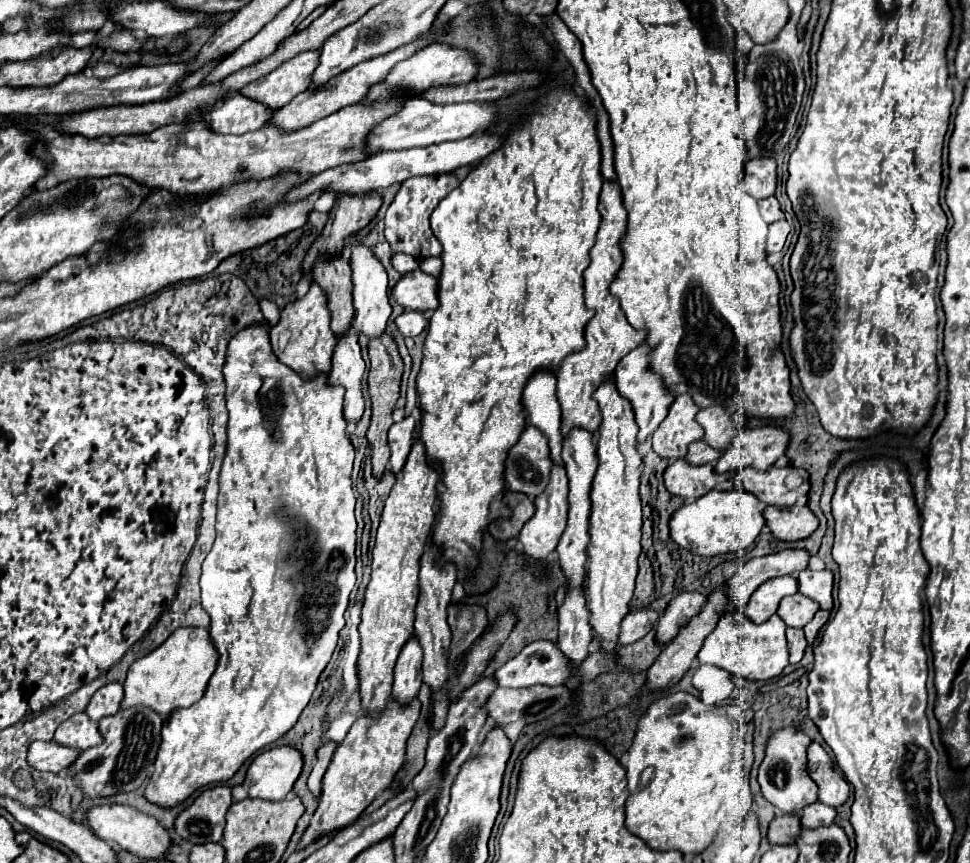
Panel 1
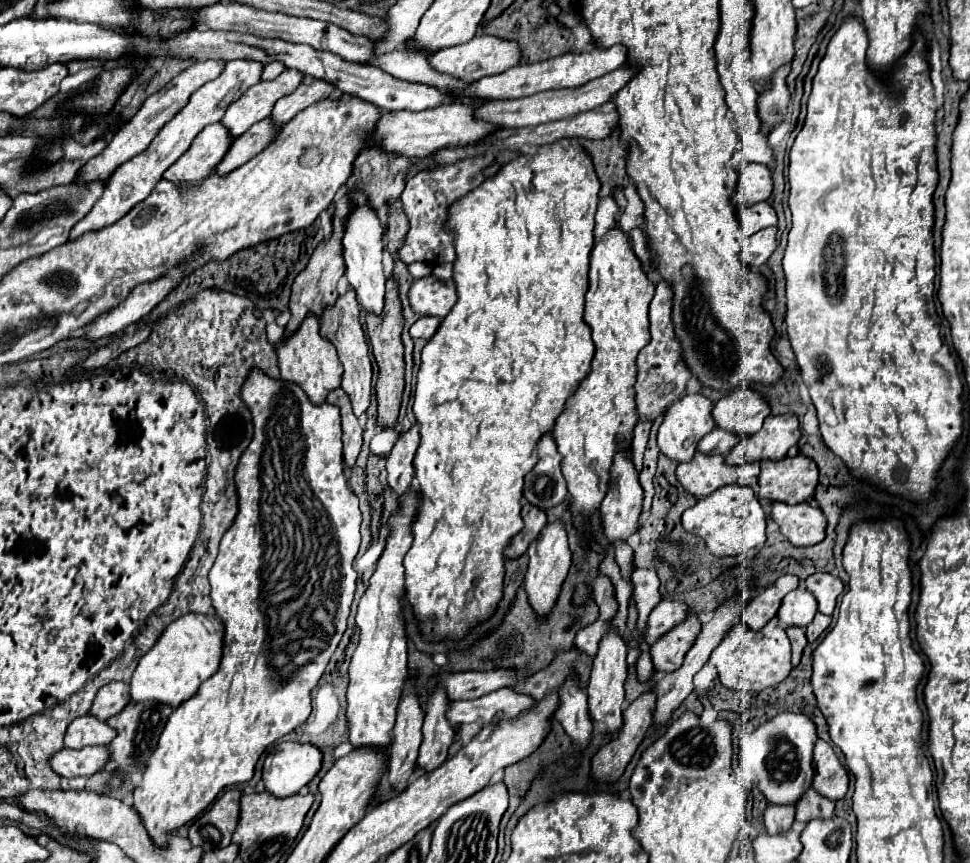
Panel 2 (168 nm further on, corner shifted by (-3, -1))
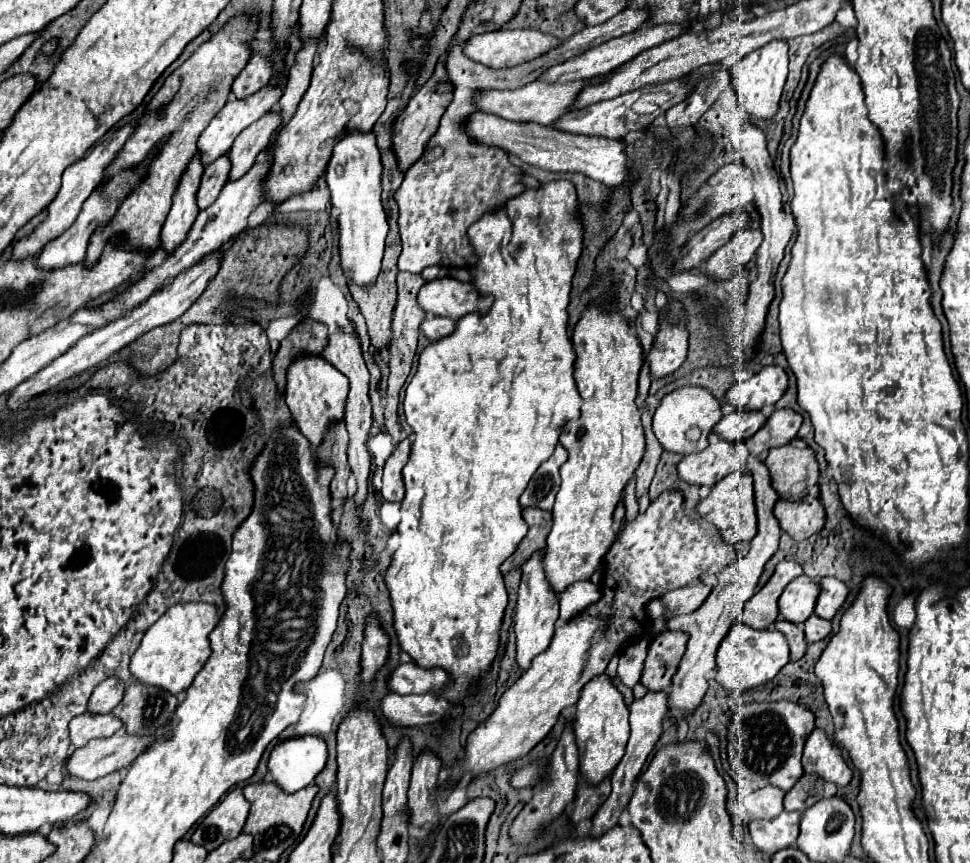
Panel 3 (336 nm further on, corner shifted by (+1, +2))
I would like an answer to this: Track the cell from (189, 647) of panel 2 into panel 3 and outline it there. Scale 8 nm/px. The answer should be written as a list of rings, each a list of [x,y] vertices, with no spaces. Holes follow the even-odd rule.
[[[187,602],[171,606],[149,630],[145,632],[141,646],[131,656],[131,676],[141,684],[163,688],[171,694],[179,694],[187,690],[197,676],[197,672],[205,666],[205,660],[211,656],[209,634],[217,626],[219,614],[213,604],[203,602]]]

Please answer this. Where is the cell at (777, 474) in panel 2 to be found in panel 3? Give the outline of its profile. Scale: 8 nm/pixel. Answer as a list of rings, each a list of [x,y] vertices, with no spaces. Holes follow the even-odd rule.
[[[791,444],[769,450],[765,458],[771,486],[781,498],[799,500],[819,480],[819,466],[811,448],[793,448]]]

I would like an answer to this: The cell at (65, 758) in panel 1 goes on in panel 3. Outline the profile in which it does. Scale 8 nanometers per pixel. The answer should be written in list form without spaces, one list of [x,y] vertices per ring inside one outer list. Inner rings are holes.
[[[117,732],[111,738],[89,740],[83,748],[77,748],[65,762],[71,776],[81,780],[97,780],[115,770],[131,764],[155,736],[125,736],[125,732]]]

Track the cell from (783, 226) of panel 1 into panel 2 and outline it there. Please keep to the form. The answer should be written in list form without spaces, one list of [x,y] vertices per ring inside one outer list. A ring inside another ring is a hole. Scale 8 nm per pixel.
[[[767,227],[757,231],[753,237],[749,237],[749,245],[741,249],[741,263],[745,267],[763,265],[777,247],[775,235],[777,235],[777,227]]]

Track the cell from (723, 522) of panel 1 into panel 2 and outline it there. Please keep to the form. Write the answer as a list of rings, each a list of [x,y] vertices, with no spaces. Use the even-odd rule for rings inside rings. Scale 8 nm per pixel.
[[[723,485],[709,497],[699,499],[683,513],[683,527],[687,533],[699,535],[709,551],[717,557],[741,555],[761,543],[765,543],[765,511],[759,497],[745,485]]]

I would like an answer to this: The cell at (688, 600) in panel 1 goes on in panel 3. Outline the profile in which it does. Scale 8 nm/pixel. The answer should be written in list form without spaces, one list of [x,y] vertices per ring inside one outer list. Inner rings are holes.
[[[667,630],[655,636],[655,640],[649,644],[645,668],[641,682],[649,690],[667,690],[677,672],[677,664],[681,662],[681,656],[685,652],[685,644],[689,640],[689,634],[681,630]]]

